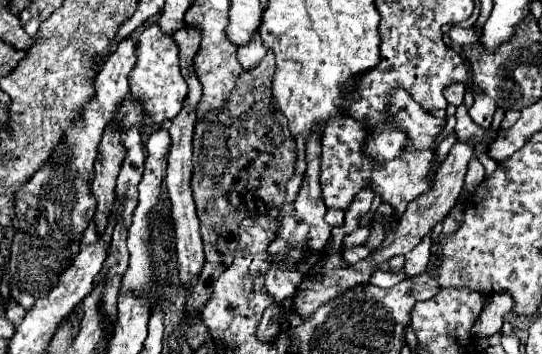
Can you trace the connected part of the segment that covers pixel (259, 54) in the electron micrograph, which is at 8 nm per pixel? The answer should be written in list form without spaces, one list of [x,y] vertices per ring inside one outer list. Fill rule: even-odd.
[[[252,35],[252,41],[248,41],[246,45],[238,47],[238,61],[244,69],[248,67],[254,67],[262,57],[266,55],[266,47],[262,45],[262,39],[260,35]]]

